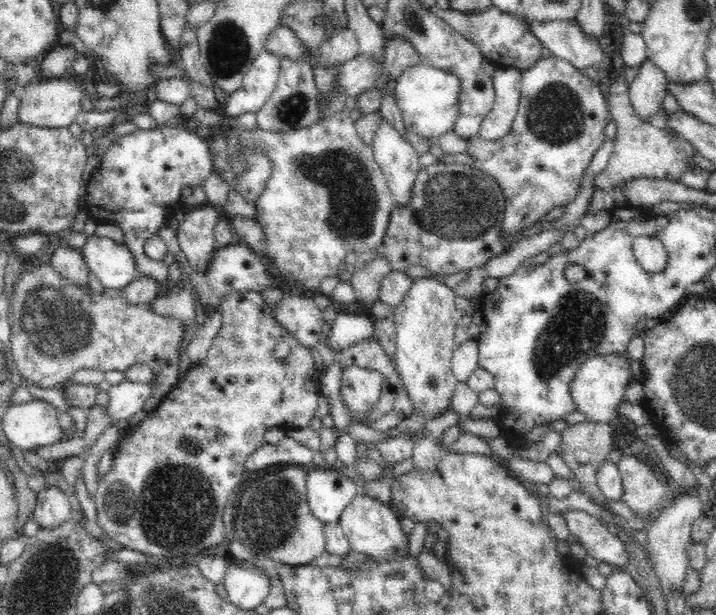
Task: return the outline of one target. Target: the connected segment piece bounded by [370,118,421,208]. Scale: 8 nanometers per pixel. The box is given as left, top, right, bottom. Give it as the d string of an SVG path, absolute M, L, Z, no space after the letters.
M384 118L378 122L370 146L386 177L395 204L407 208L412 197L412 184L421 170L419 154Z

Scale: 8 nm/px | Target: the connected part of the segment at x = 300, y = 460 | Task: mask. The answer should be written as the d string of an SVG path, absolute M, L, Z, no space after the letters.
M287 435L278 444L262 444L246 458L244 468L248 472L262 470L272 464L289 464L299 467L312 464L314 451Z

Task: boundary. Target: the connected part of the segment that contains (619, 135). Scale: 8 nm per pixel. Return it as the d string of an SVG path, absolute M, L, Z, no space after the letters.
M623 72L614 80L606 94L606 103L610 111L610 120L616 124L616 135L612 142L612 154L608 160L606 168L595 178L595 186L612 193L613 188L618 184L619 179L631 178L657 178L668 179L674 182L680 181L680 174L692 170L696 165L688 166L688 161L694 154L694 147L686 139L668 131L653 126L648 121L642 122L638 126L640 130L630 130L632 122L638 122L638 115L630 114L630 102L624 100L614 100L612 102L612 90L629 90L629 83L624 79Z

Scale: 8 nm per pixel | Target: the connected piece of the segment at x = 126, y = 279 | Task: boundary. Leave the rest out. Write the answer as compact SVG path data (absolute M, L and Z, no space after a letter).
M92 235L81 252L87 268L106 290L122 290L135 280L136 264L130 250L110 238Z

